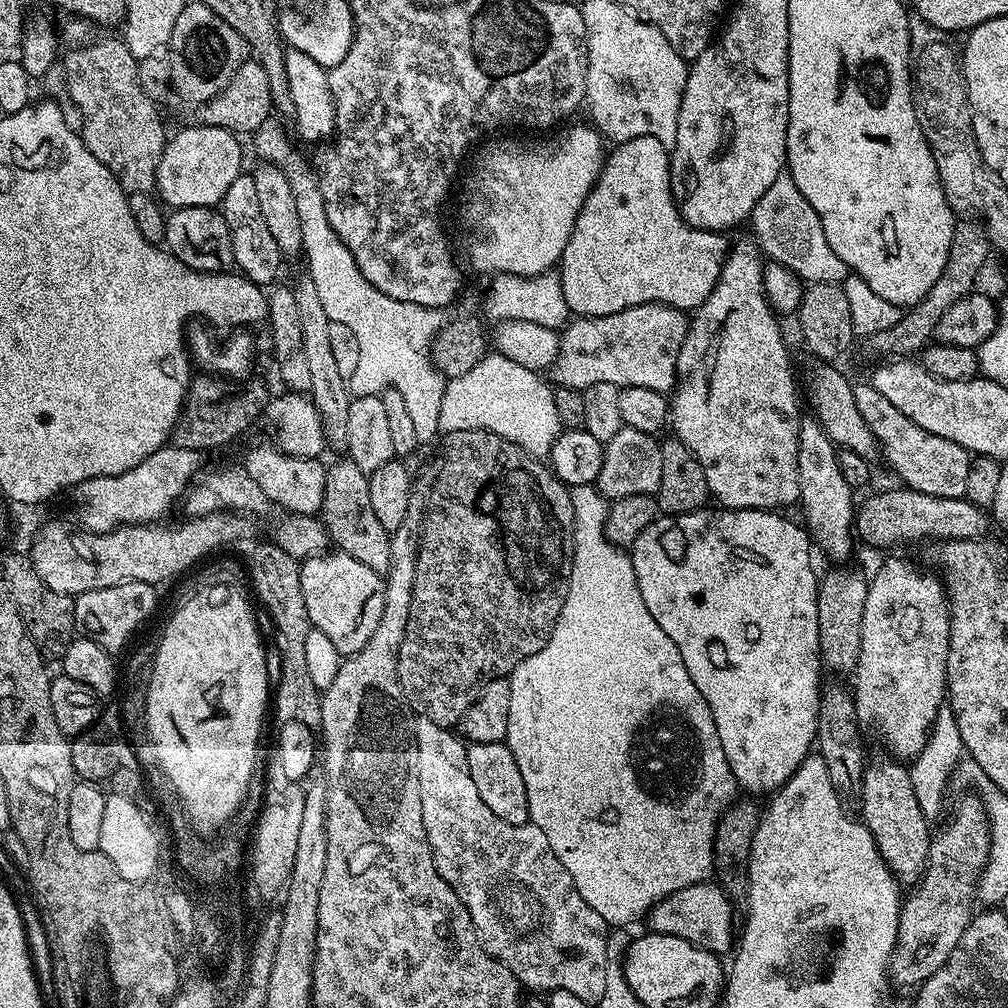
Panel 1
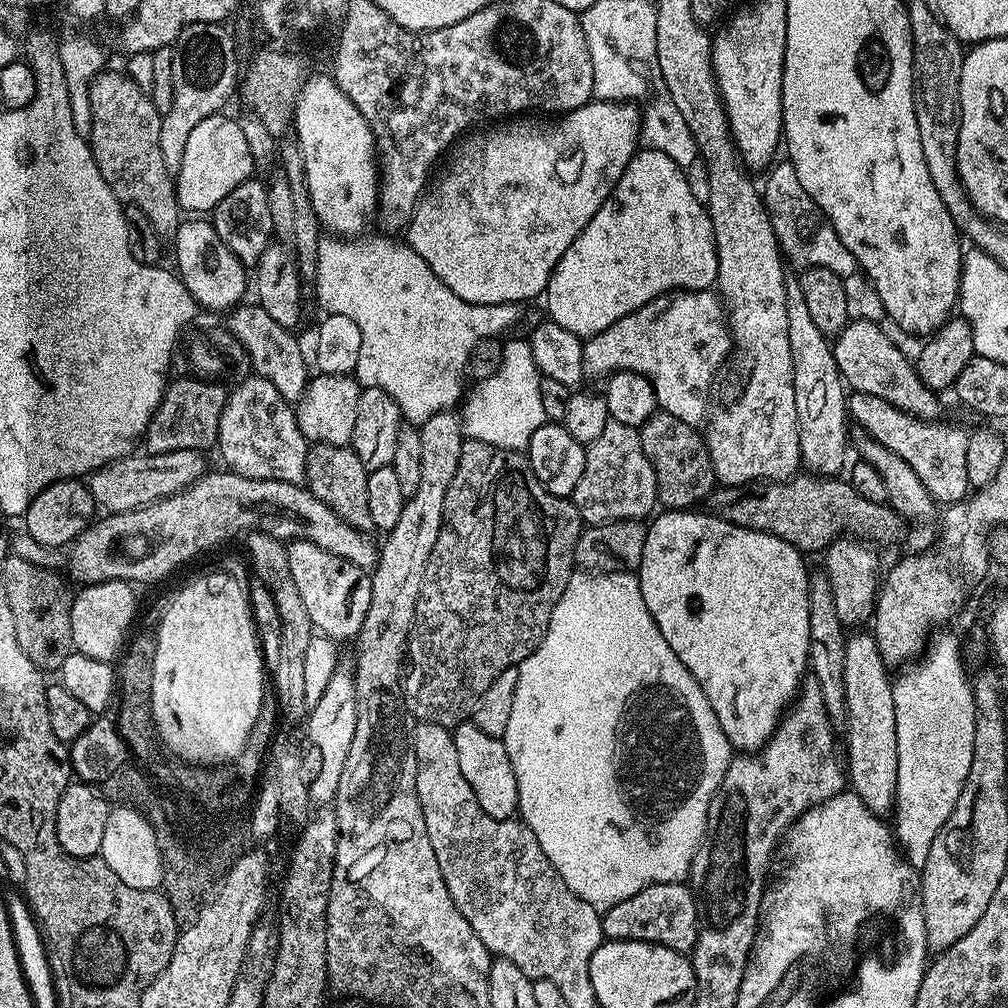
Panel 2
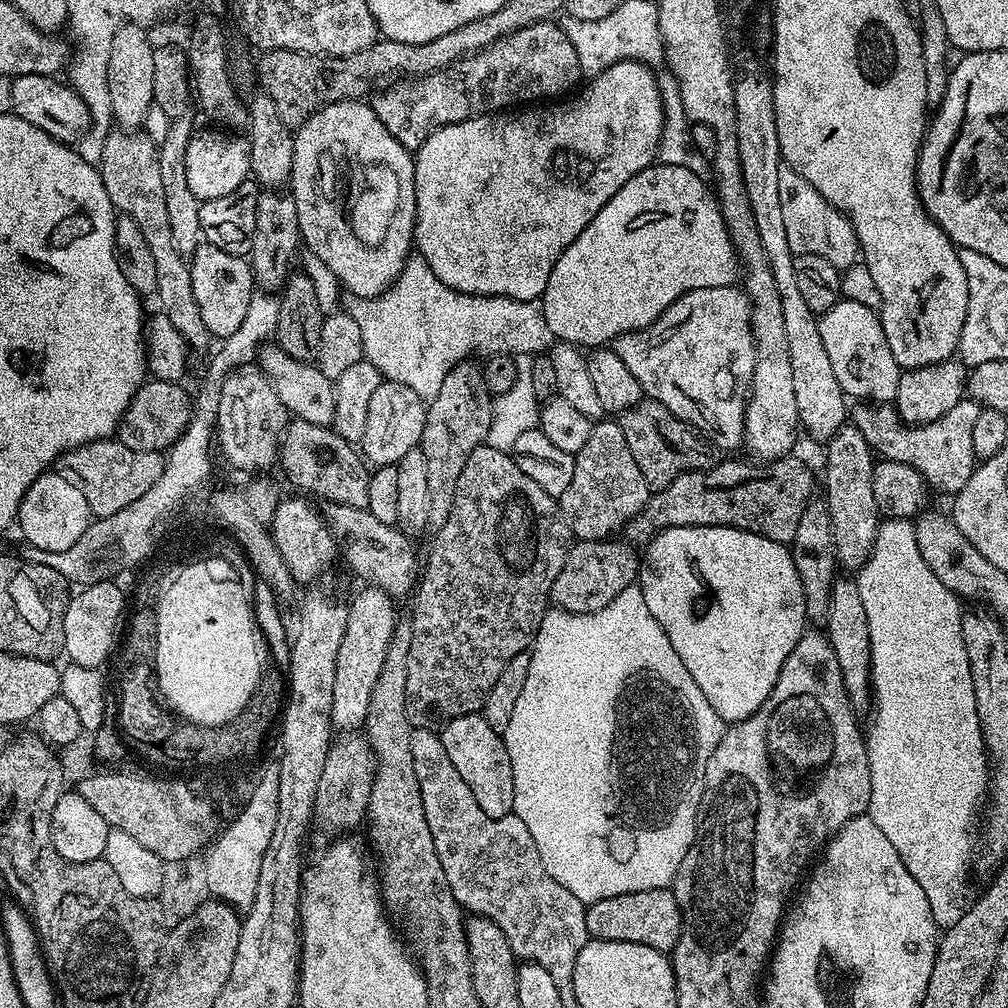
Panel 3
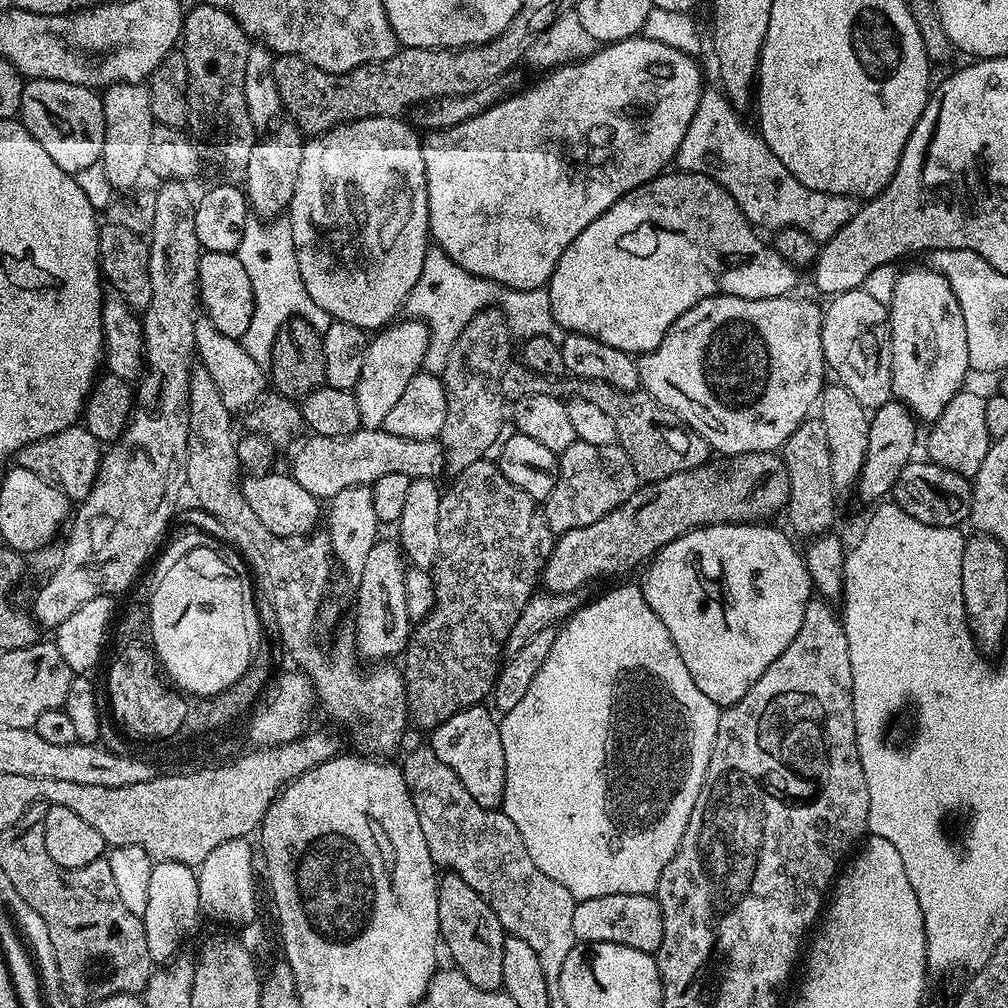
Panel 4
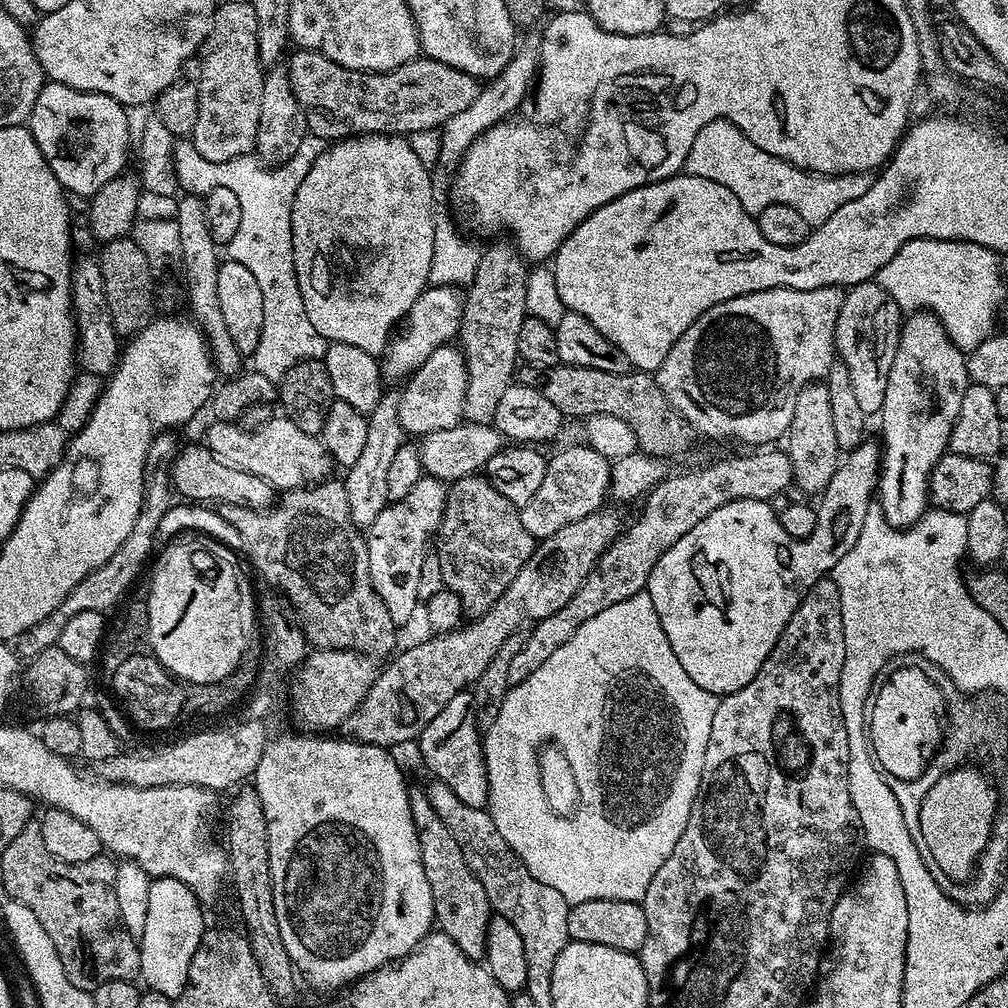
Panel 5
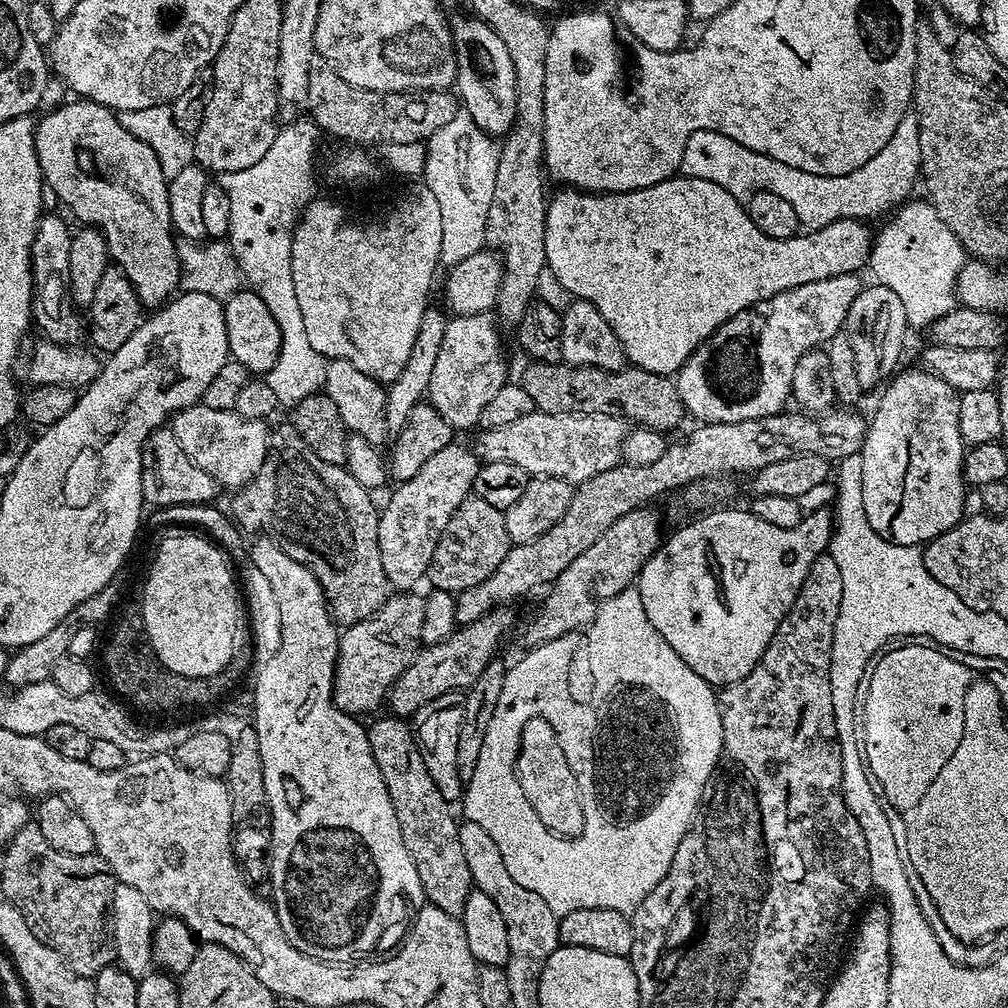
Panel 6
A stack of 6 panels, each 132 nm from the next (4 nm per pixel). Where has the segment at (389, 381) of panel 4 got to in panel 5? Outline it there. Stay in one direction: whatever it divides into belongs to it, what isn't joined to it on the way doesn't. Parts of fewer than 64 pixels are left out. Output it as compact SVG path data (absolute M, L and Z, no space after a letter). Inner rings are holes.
M435 286L425 288L424 293L414 302L414 306L410 306L408 315L402 321L403 327L389 339L380 360L379 375L385 381L407 381L413 372L419 370L422 362L426 362L426 358L434 354L434 350L451 345L459 337L463 310L462 296L457 289Z

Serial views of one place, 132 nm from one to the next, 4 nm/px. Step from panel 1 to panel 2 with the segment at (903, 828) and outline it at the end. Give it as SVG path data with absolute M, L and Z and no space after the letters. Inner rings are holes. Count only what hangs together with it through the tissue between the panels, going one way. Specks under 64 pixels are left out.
M868 630L853 631L846 639L846 780L864 805L875 816L884 818L896 807L898 786L898 730L894 718L893 681L890 676L888 680L890 668L878 650L875 635L864 631Z

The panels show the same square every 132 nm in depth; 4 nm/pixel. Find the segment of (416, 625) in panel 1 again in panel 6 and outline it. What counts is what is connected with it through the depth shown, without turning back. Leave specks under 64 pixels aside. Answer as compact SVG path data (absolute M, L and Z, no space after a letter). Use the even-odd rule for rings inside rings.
M469 494L454 510L450 522L446 522L446 530L442 530L438 546L432 555L431 571L436 572L435 582L441 589L455 594L463 588L478 586L486 578L498 570L498 564L506 558L510 547L508 527L504 521L504 513L499 508L490 506L486 498Z

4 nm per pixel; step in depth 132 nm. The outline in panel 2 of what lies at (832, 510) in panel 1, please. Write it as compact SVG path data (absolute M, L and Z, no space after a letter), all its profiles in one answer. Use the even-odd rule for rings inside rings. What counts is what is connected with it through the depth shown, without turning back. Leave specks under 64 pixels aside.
M788 278L785 279L784 285L786 286L786 322L790 322L790 358L792 359L792 373L794 374L794 406L798 410L798 426L800 427L800 463L809 473L817 476L830 476L833 478L839 477L840 472L849 463L848 448L850 452L850 440L848 444L848 423L850 424L850 417L848 414L848 396L846 395L846 385L844 377L841 376L836 359L832 353L832 344L829 337L822 334L822 330L818 330L818 325L815 324L814 318L810 318L810 310L806 307L806 298L802 298L802 290L800 289L799 279Z

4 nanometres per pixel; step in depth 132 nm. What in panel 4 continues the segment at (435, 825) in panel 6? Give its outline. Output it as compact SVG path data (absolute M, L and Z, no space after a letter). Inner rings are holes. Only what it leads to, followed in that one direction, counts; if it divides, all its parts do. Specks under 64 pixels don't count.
M451 874L439 877L436 885L438 890L438 922L443 947L448 947L452 955L451 963L478 990L495 992L502 985L502 946L505 930L498 922L498 914L490 910L490 906L478 894L462 882L462 878Z

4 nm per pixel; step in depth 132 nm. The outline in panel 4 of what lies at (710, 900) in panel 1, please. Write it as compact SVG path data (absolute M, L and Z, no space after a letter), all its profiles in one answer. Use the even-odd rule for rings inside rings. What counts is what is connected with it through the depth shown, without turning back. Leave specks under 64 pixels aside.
M602 894L598 898L577 900L574 906L572 929L577 941L581 944L590 942L614 942L622 946L630 946L634 950L656 953L662 942L662 910L652 894Z

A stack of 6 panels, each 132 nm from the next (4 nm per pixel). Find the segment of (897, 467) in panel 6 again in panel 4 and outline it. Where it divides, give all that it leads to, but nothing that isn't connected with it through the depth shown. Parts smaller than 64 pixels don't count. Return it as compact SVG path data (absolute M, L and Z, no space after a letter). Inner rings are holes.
M931 267L901 271L894 282L888 309L888 338L892 350L892 394L913 414L925 422L937 420L946 410L950 398L965 387L964 379L970 376L968 351L966 350L966 322L962 318L962 306L950 282Z

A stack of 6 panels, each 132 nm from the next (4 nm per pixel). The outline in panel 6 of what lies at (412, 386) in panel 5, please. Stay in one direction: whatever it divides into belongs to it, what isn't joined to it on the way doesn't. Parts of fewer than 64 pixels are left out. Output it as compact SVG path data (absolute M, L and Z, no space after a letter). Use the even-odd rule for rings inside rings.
M488 314L449 319L446 334L442 338L442 350L438 350L438 359L434 362L434 375L430 377L427 399L453 429L477 427L482 418L482 410L486 410L486 402L490 402L490 398L494 398L494 394L498 394L498 390L509 383L508 364L504 361L503 350L500 349L499 330L501 331L497 321Z

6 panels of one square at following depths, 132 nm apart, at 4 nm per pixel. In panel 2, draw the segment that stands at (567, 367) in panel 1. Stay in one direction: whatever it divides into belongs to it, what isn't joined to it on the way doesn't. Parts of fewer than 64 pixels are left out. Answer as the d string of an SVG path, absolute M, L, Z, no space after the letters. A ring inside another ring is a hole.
M677 290L654 298L646 306L626 314L626 318L618 318L618 322L608 324L606 330L594 332L587 337L584 340L584 370L589 377L600 376L599 378L613 376L615 372L642 374L654 386L656 403L663 411L674 414L674 418L682 418L682 422L700 426L709 415L710 397L713 395L718 373L725 367L733 352L728 313L719 295L712 290Z

